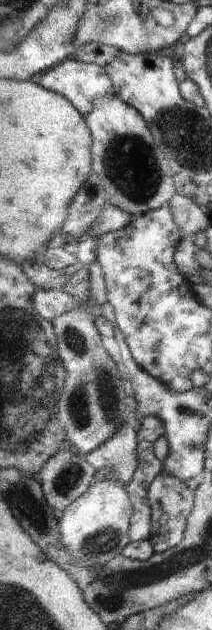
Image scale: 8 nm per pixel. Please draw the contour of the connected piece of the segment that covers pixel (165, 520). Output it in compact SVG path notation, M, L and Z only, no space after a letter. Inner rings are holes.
M162 471L154 477L147 491L147 502L151 507L151 535L149 540L156 553L162 553L173 548L182 541L187 519L193 508L194 498L194 491L188 488L178 477L174 477L166 471Z

